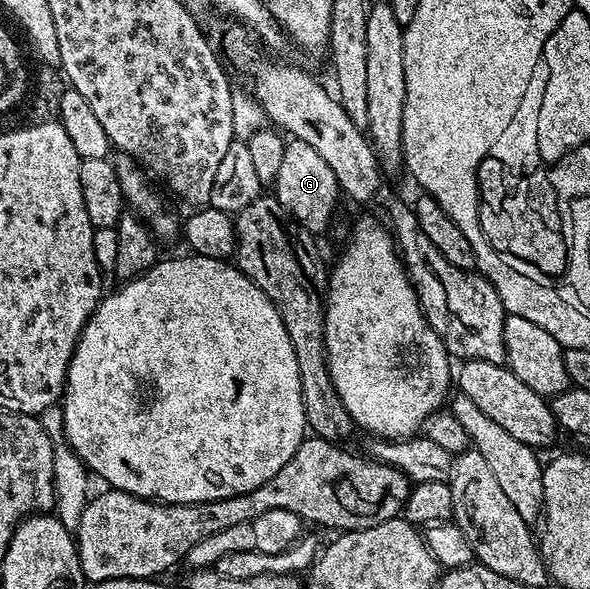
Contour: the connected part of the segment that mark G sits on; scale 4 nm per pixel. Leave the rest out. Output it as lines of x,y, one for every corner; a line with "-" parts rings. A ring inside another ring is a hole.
293,139
286,142
272,188
279,204
314,236
318,236
327,228
341,195
334,170
306,142

